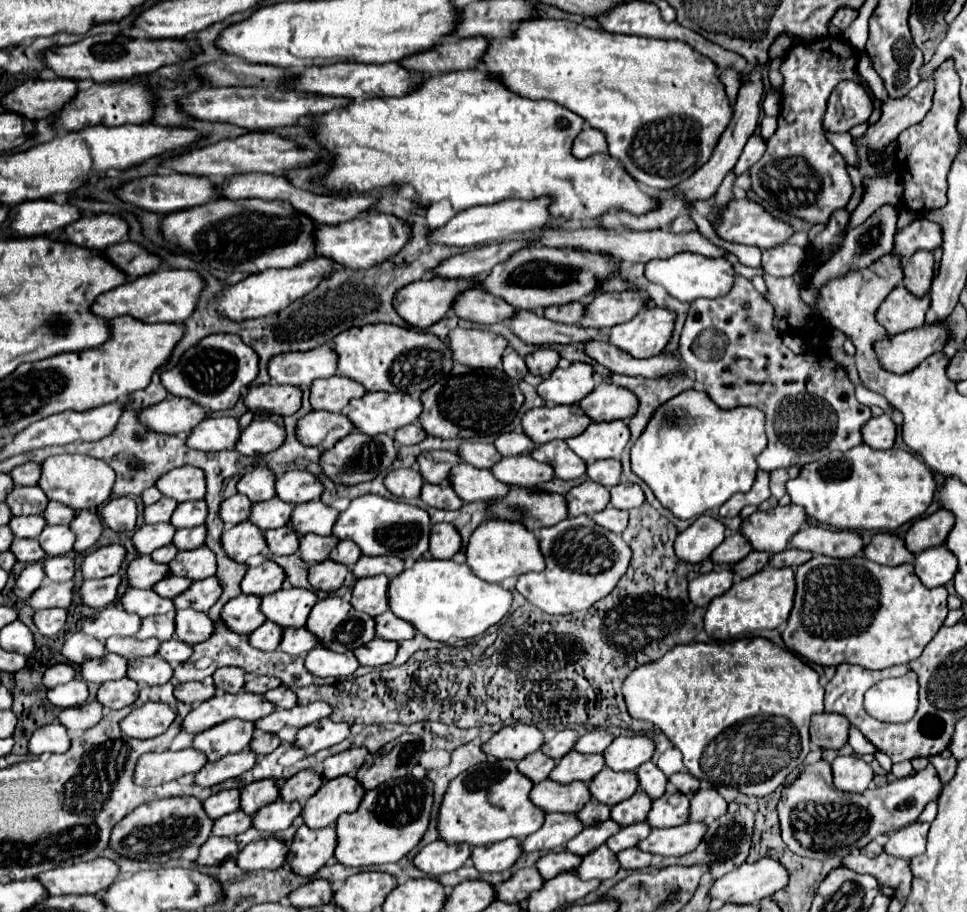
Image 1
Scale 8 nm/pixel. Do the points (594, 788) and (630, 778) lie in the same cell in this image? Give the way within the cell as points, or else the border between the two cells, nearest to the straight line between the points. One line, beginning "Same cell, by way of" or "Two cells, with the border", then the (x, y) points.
Same cell, by way of (612, 783)

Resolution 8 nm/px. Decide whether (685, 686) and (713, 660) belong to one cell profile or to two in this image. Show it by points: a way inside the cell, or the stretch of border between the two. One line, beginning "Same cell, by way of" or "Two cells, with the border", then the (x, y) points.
Same cell, by way of (696, 674)

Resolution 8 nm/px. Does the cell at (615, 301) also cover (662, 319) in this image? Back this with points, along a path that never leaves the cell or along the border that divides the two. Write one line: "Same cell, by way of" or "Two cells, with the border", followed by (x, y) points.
Two cells, with the border (607, 331), (610, 330), (613, 326), (616, 326), (617, 324), (622, 324), (623, 322), (628, 322), (629, 320), (632, 320), (642, 309), (645, 309)

